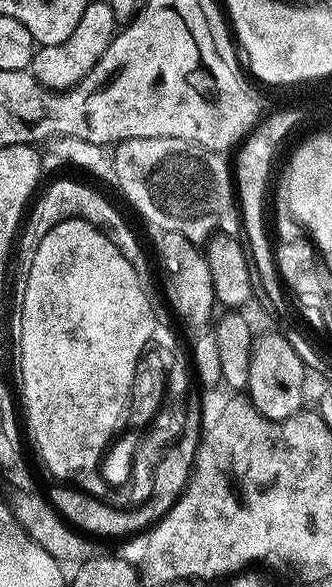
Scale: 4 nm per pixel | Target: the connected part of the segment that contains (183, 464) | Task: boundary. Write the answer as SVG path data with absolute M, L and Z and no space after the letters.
M189 387L184 398L184 428L160 456L153 470L153 490L145 501L135 506L117 506L115 503L103 504L96 496L83 492L80 488L71 488L68 484L56 484L46 492L52 507L76 529L92 538L116 540L119 536L132 536L135 532L147 533L153 524L160 521L167 512L178 502L178 498L192 477L192 467L196 465L196 451L200 445L202 425L205 423L204 412L200 409L201 389Z

